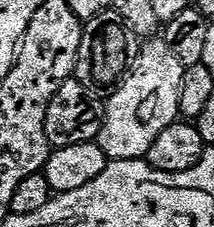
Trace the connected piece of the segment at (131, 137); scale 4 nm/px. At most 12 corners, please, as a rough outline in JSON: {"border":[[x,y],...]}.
{"border":[[141,44],[106,101],[109,161],[147,158],[180,117],[184,65]]}

